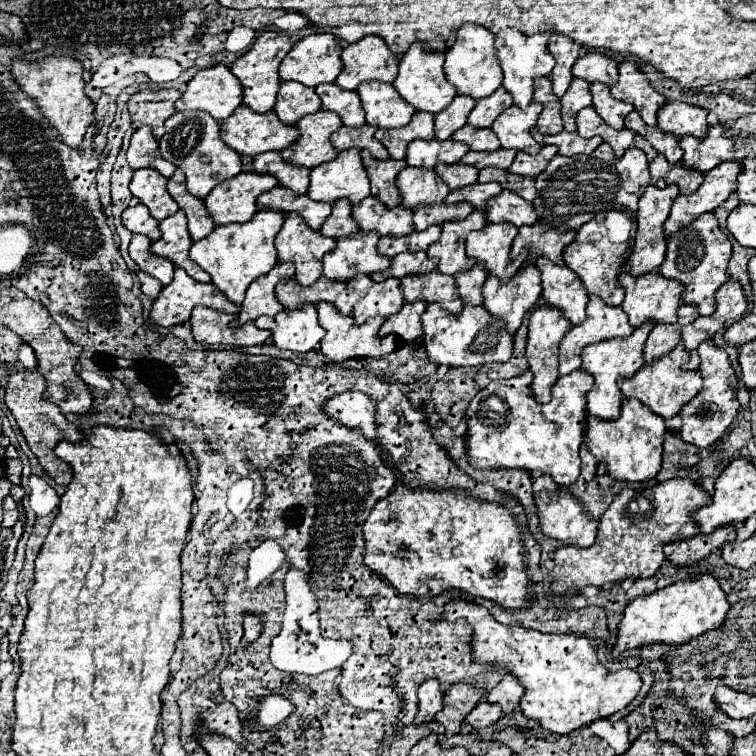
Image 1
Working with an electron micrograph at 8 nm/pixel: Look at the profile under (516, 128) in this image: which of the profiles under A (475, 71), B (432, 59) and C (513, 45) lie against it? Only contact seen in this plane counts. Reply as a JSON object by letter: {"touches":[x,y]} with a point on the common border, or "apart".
{"A":"apart","B":"apart","C":{"touches":[520,106]}}

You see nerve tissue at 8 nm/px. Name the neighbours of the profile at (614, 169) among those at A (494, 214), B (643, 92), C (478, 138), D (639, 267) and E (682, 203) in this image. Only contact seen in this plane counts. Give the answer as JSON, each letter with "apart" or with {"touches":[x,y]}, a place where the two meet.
{"A":{"touches":[535,211]},"B":"apart","C":"apart","D":{"touches":[644,192]},"E":"apart"}

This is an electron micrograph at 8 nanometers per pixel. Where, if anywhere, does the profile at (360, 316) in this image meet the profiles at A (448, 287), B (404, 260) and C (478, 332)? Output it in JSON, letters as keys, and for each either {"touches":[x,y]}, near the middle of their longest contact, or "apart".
{"A":{"touches":[401,290]},"B":{"touches":[384,280]},"C":"apart"}

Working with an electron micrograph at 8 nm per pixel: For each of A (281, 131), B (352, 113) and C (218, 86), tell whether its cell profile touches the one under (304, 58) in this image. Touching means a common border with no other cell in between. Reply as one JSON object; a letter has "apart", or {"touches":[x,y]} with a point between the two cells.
{"A":"apart","B":{"touches":[324,82]},"C":"apart"}

